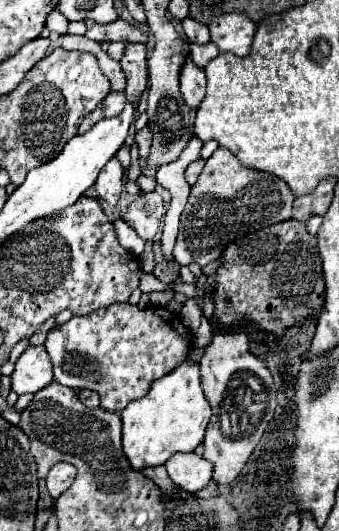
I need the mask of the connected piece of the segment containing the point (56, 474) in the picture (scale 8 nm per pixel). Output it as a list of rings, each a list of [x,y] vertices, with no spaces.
[[[56,463],[56,465],[48,471],[48,475],[46,475],[46,485],[48,485],[50,497],[52,497],[52,499],[60,497],[62,491],[66,491],[66,487],[72,485],[74,477],[76,477],[74,465],[70,465],[70,463]]]

